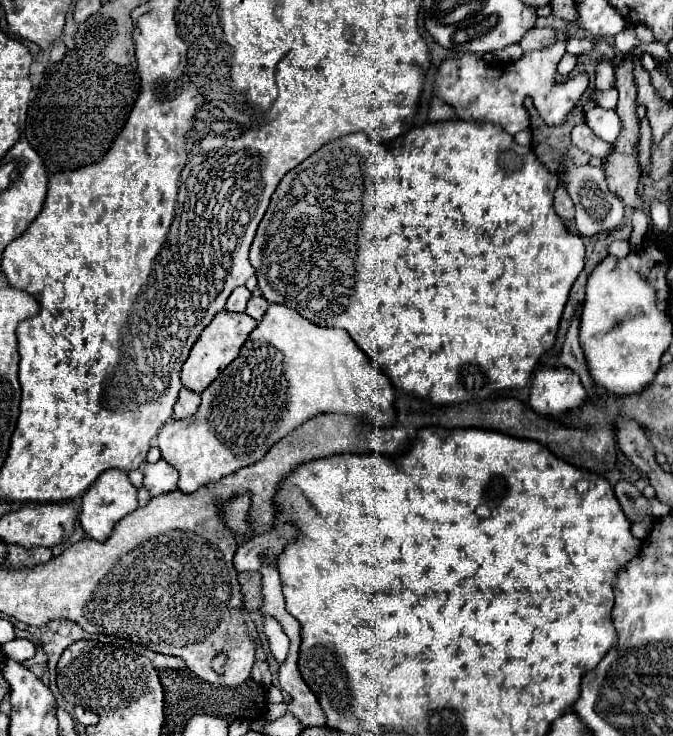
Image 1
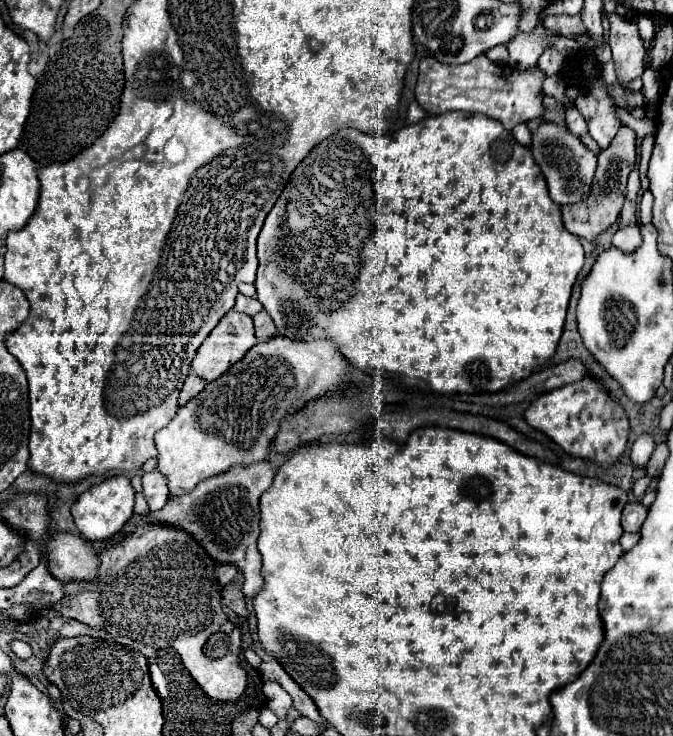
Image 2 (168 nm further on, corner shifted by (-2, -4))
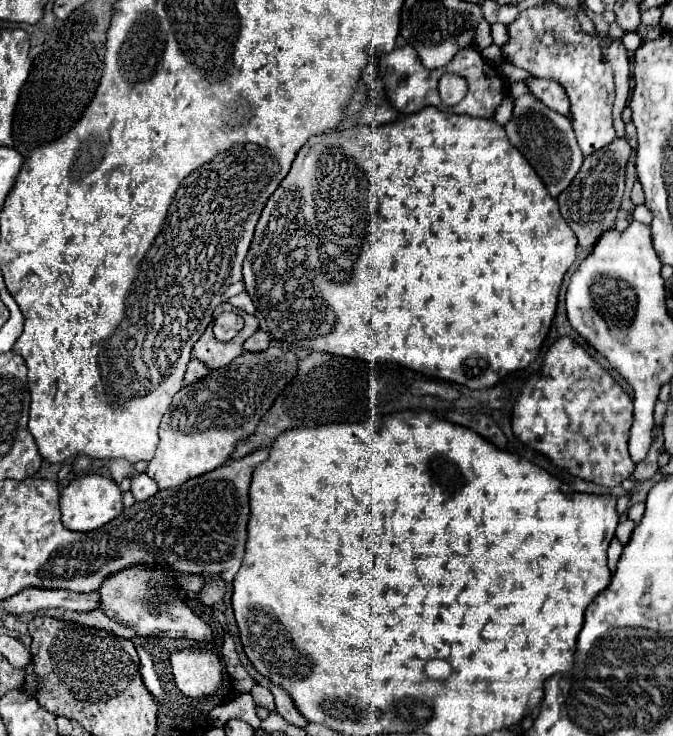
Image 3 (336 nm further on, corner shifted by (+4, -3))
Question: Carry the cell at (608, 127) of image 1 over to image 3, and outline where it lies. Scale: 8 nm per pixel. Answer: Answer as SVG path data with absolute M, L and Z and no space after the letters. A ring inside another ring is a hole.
M555 3L521 11L517 21L509 25L509 35L511 41L503 45L503 57L509 63L531 71L535 77L549 77L565 89L571 101L573 129L581 151L591 155L593 151L609 145L617 137L611 117L615 83L609 63L603 61L599 37L583 33L575 15L559 9Z

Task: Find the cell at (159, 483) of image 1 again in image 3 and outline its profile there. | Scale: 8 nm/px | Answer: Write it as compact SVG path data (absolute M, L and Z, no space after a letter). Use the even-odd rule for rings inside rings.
M135 473L131 477L131 493L133 493L135 501L145 501L145 499L153 497L157 491L159 491L157 483L151 477L147 477L145 473Z

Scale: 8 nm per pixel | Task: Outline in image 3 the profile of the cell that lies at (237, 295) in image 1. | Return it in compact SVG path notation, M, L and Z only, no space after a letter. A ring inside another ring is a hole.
M239 293L239 295L231 297L229 303L231 303L233 307L237 307L237 309L243 309L243 311L251 313L251 315L255 315L255 311L257 311L255 305L253 305L253 301L251 301L251 297L249 297L247 293Z

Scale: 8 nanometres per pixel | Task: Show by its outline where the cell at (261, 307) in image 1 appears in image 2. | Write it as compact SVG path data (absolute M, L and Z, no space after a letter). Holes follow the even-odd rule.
M267 312L257 314L253 320L255 320L255 336L257 336L259 342L265 342L269 338L275 338L275 334L277 334L275 332L275 324L271 322L271 316Z

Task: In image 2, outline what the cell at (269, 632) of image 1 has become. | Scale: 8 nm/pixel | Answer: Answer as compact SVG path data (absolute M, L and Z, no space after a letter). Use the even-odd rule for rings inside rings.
M265 682L263 692L267 696L267 706L283 720L287 718L291 710L291 696L277 684L277 682Z

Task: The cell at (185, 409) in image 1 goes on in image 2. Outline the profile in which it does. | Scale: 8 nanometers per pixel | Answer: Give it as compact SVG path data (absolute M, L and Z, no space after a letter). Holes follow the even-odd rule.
M189 374L187 376L187 380L185 380L185 384L183 384L183 390L181 390L181 394L179 394L179 406L183 406L183 404L187 404L191 398L195 398L203 388L205 388L205 380L203 378L199 378L199 376L195 376L195 374Z

